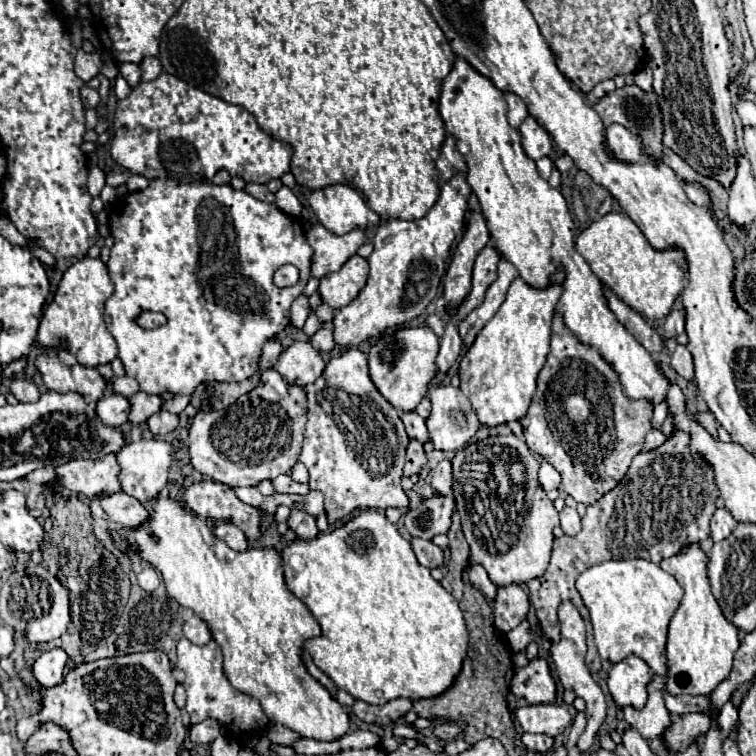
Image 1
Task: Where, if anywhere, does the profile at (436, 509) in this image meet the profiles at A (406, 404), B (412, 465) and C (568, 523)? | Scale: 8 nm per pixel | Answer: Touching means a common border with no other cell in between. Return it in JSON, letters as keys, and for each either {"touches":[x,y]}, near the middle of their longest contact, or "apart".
{"A":"apart","B":"apart","C":"apart"}

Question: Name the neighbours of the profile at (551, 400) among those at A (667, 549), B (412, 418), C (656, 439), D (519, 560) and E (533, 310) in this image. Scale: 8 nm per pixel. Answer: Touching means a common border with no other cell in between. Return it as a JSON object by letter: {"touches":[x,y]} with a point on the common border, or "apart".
{"A":{"touches":[618,482]},"B":"apart","C":{"touches":[644,439]},"D":{"touches":[528,446]},"E":{"touches":[541,367]}}

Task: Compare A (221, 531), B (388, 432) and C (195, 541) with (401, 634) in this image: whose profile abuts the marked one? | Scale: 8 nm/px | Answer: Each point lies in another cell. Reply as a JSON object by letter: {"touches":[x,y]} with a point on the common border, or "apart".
{"A":"apart","B":{"touches":[357,511]},"C":{"touches":[302,601]}}

